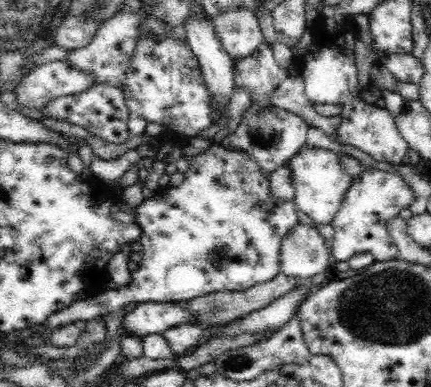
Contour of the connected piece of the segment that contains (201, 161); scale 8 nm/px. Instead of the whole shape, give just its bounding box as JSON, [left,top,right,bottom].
[39,141,297,337]

